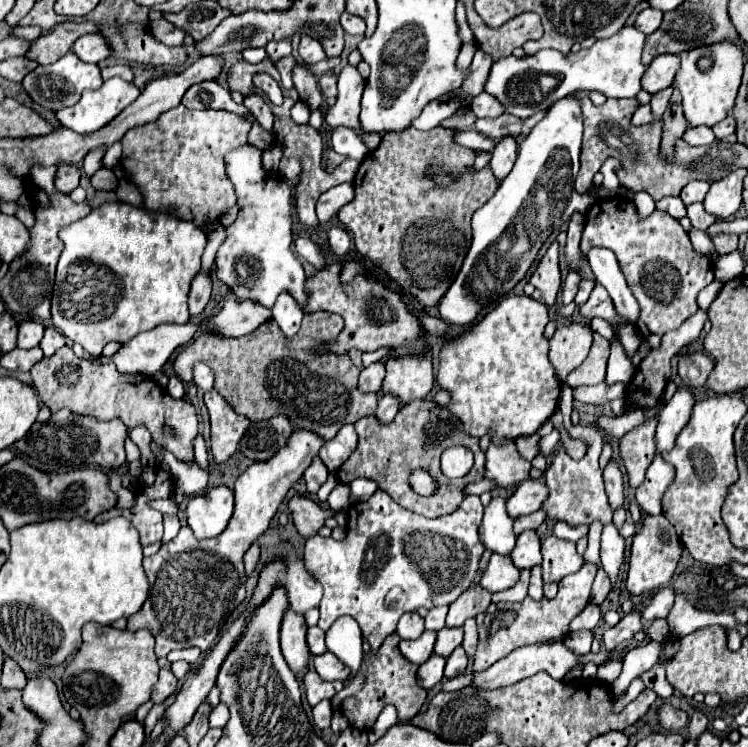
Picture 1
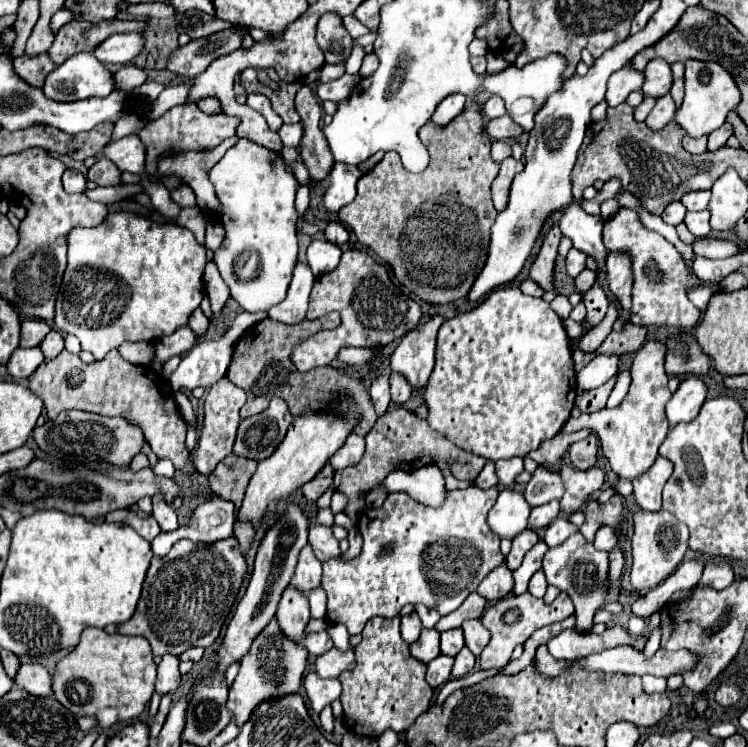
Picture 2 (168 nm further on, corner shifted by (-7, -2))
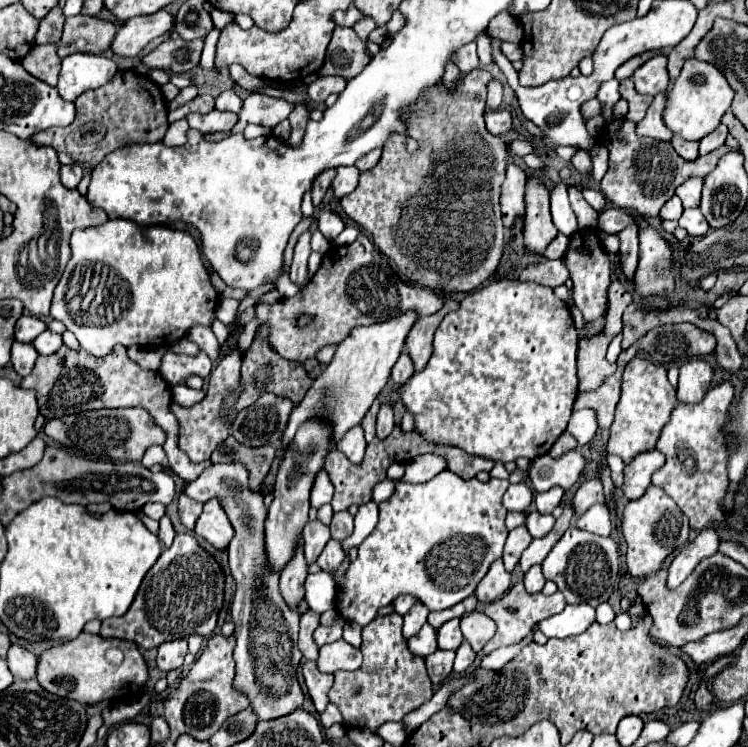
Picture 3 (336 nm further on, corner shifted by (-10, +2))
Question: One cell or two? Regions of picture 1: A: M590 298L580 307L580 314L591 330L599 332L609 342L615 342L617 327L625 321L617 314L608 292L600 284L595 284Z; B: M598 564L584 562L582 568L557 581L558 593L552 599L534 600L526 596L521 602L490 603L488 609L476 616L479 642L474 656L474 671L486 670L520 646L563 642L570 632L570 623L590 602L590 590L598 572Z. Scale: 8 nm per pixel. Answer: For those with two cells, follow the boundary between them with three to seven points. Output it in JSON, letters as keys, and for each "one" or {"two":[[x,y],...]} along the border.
{"A":{"two":[[588,322],[594,317],[603,318],[615,332]]},"B":"one"}

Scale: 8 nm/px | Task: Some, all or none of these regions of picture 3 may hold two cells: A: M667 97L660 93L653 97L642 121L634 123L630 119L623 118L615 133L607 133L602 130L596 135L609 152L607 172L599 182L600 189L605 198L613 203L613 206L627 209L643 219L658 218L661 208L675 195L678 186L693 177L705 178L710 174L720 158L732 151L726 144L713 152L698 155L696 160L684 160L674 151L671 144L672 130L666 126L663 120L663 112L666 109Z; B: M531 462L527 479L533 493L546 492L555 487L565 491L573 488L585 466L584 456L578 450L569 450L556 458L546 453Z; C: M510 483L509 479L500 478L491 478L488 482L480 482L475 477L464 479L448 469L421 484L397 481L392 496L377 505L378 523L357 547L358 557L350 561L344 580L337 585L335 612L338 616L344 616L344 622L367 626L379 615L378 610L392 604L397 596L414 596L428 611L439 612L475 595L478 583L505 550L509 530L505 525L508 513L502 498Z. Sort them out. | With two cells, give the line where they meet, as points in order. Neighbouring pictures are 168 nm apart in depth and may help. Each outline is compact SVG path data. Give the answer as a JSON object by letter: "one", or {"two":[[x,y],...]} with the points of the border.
{"A":{"two":[[637,123],[635,130],[640,135],[670,141]]},"B":"one","C":"one"}

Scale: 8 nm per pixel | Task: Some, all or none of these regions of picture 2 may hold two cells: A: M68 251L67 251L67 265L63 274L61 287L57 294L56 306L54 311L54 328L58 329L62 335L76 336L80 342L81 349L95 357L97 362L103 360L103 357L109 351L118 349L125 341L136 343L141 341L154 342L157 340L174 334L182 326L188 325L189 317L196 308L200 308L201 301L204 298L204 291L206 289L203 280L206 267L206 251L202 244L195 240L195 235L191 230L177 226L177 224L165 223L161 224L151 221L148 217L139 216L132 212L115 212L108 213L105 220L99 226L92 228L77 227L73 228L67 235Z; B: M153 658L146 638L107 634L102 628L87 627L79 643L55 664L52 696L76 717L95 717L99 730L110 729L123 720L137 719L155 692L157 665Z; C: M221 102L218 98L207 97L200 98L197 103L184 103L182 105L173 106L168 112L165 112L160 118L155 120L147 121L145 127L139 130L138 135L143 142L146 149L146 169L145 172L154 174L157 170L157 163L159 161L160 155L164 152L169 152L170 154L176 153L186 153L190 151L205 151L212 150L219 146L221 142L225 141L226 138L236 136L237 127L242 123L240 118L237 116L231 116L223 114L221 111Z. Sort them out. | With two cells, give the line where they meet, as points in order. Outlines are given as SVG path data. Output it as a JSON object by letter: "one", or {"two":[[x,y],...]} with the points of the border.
{"A":"one","B":"one","C":{"two":[[197,103],[196,105],[205,113],[221,112]]}}

